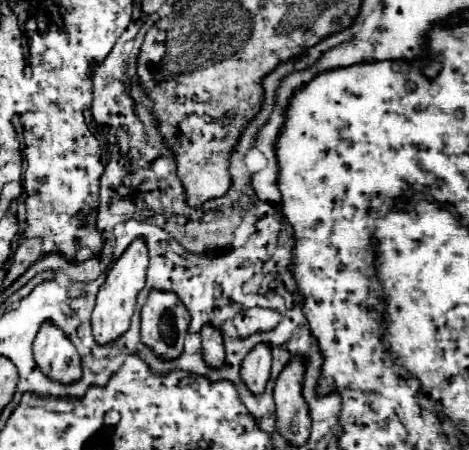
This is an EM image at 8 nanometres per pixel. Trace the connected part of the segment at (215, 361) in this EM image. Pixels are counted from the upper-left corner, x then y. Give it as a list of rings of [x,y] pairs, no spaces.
[[[204,324],[204,328],[200,332],[202,332],[204,360],[208,360],[208,366],[212,366],[212,368],[220,368],[224,364],[224,356],[226,356],[220,328],[216,328],[212,324]]]

